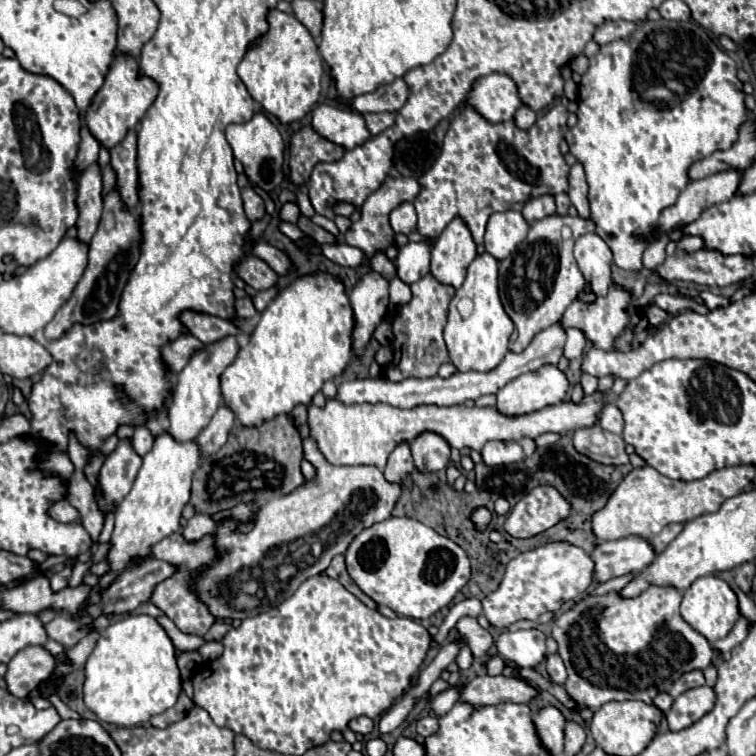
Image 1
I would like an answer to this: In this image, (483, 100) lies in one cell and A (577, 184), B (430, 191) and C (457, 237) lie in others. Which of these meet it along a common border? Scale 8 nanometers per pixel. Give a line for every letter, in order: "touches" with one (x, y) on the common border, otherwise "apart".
A: apart
B: touches (486, 118)
C: apart

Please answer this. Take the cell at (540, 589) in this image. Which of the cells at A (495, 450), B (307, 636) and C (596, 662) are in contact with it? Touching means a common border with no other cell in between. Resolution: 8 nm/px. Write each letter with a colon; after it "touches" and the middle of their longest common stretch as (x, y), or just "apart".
A: apart
B: apart
C: touches (572, 602)

